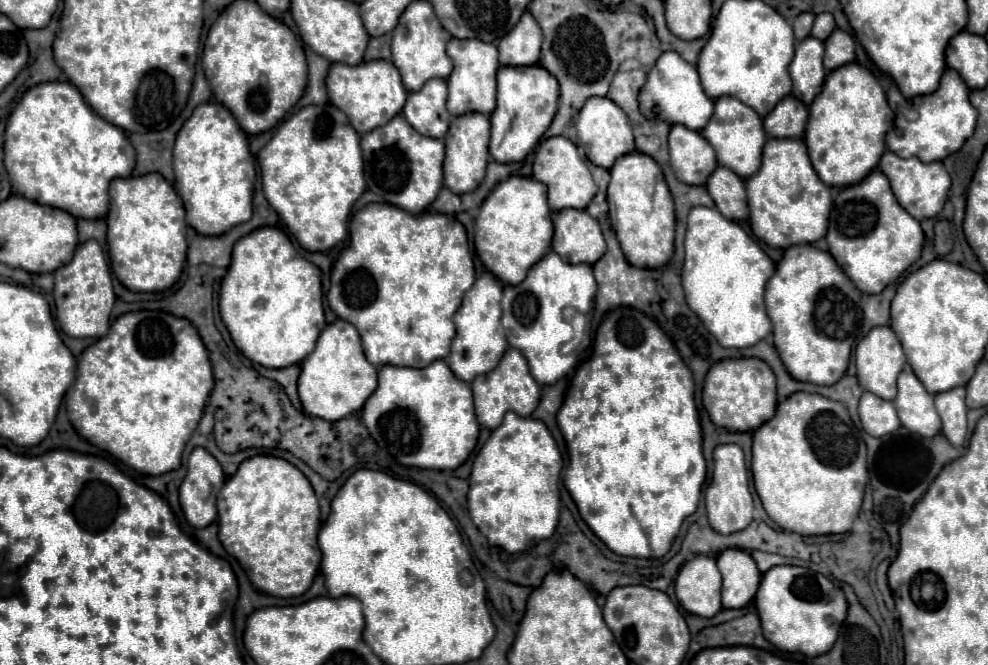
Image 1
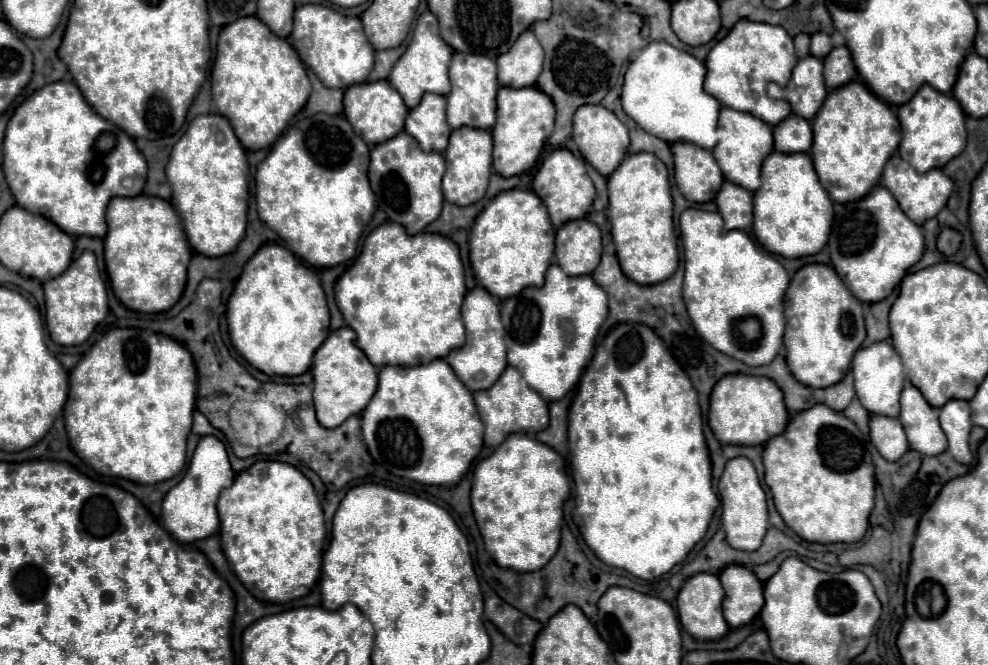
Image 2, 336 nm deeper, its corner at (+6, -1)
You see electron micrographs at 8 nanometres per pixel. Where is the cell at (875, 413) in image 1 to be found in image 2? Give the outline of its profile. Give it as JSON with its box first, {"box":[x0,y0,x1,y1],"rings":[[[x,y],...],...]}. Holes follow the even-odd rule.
{"box":[870,416,908,460],"rings":[[[872,416],[870,418],[870,438],[876,450],[886,460],[900,460],[908,452],[908,440],[898,418]]]}

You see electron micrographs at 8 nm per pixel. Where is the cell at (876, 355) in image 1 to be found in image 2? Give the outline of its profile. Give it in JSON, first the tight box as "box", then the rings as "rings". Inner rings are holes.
{"box":[852,340,904,416],"rings":[[[888,340],[876,342],[868,348],[860,348],[852,360],[854,388],[862,406],[870,412],[870,416],[898,416],[900,414],[900,392],[904,388],[904,366],[900,356],[892,348]]]}

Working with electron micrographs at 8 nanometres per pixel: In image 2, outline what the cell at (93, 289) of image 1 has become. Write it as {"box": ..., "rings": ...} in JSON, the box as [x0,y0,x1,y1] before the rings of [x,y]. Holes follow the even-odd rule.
{"box":[44,252,108,346],"rings":[[[84,252],[62,276],[44,282],[44,298],[50,338],[62,346],[76,346],[86,342],[94,328],[108,316],[107,288],[98,272],[96,256],[92,252]]]}

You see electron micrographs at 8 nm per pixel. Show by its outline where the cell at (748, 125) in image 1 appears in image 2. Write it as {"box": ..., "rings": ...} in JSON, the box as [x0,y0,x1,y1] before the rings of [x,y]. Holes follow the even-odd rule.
{"box":[712,108,772,192],"rings":[[[722,108],[720,120],[718,120],[718,144],[712,150],[714,158],[718,160],[718,166],[722,168],[722,174],[726,180],[756,192],[760,184],[760,168],[762,160],[772,152],[772,128],[754,118],[748,112],[738,112],[734,108]]]}

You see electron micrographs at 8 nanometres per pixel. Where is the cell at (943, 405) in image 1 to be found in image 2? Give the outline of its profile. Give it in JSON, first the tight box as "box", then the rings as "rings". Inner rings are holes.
{"box":[940,400,972,464],"rings":[[[950,400],[940,408],[940,426],[948,438],[948,452],[960,464],[972,462],[972,450],[968,444],[972,420],[966,400]]]}

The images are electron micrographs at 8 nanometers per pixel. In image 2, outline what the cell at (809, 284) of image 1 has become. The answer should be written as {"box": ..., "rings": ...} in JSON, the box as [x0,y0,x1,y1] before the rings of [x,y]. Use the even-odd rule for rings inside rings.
{"box":[786,264,866,388],"rings":[[[808,264],[796,272],[786,296],[786,362],[794,378],[812,388],[826,388],[838,384],[848,368],[854,352],[866,338],[862,304],[842,284],[832,266]]]}

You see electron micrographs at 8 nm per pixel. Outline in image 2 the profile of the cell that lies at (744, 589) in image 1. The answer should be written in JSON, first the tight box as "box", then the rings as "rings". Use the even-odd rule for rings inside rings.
{"box":[718,564,764,628],"rings":[[[730,564],[718,574],[722,588],[726,592],[722,608],[724,618],[730,628],[740,628],[750,624],[756,614],[760,614],[764,596],[762,596],[762,582],[744,566]]]}

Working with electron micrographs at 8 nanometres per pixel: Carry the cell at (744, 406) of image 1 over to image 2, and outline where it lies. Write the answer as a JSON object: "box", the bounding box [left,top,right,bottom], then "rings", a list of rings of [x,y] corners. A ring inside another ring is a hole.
{"box":[708,374,790,446],"rings":[[[728,374],[712,390],[708,424],[720,444],[742,444],[742,446],[764,446],[770,438],[782,434],[790,414],[782,400],[782,390],[764,376]]]}

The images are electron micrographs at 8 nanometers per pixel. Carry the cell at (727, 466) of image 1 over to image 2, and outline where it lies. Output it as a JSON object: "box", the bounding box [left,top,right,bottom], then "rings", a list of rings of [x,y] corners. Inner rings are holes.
{"box":[718,456,768,550],"rings":[[[742,456],[732,458],[726,464],[724,474],[718,482],[718,492],[722,500],[722,526],[724,526],[728,544],[738,550],[758,550],[768,530],[768,504],[766,504],[766,492],[760,486],[760,480],[752,462]]]}

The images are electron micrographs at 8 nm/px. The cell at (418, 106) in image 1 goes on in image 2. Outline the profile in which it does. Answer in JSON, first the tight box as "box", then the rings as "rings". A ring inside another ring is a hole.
{"box":[404,94,452,152],"rings":[[[424,94],[422,102],[410,110],[404,130],[414,136],[424,152],[444,152],[452,128],[446,124],[446,98]]]}

